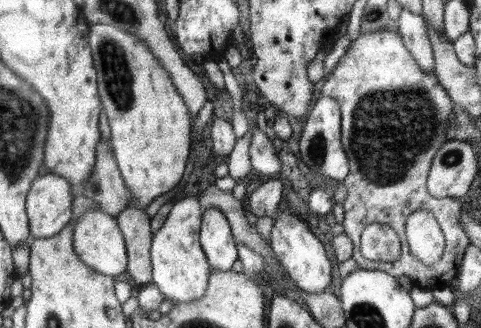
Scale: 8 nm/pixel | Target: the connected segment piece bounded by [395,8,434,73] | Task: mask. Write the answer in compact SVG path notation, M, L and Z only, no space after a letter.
M403 8L395 27L400 33L404 46L416 59L420 69L434 73L434 56L426 19L422 15Z

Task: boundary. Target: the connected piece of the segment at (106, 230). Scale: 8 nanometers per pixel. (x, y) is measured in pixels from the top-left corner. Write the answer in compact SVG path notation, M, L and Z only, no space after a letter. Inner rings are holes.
M100 209L86 211L82 216L74 219L76 219L76 223L74 223L72 236L74 236L74 252L78 254L78 258L86 266L106 276L114 277L127 272L126 244L122 232L118 228L117 220Z

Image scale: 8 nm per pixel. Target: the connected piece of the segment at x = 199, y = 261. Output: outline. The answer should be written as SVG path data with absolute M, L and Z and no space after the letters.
M197 197L176 201L151 240L152 284L174 303L201 300L208 289L208 278L213 270L200 244L202 213L203 208Z

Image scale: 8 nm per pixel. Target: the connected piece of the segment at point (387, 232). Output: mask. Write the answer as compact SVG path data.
M372 223L361 234L360 252L371 261L392 262L398 259L401 244L393 228Z

